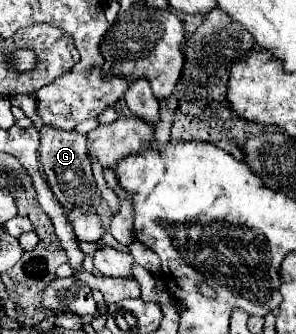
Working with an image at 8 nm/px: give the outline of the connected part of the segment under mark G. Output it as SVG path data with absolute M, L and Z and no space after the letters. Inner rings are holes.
M43 128L41 130L41 146L39 146L39 160L47 174L49 188L53 190L55 198L69 210L89 210L97 206L101 200L101 192L97 190L95 178L91 174L91 162L87 156L87 136L79 134L77 130L57 130L57 128Z

